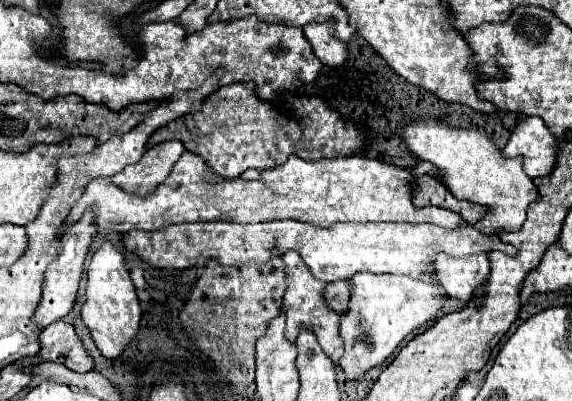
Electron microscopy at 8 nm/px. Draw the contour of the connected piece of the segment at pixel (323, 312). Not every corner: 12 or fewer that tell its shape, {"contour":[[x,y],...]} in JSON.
{"contour":[[295,251],[283,253],[287,291],[283,309],[289,339],[301,327],[323,351],[341,347],[339,315],[323,297]]}

